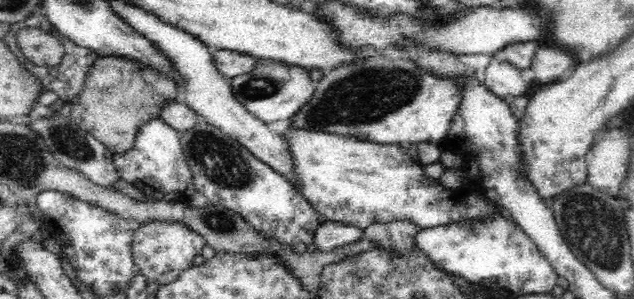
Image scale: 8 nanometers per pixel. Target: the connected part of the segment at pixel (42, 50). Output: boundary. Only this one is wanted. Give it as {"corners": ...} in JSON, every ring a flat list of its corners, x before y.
{"corners":[[24,27,16,35,22,59,30,59,36,65,58,65,64,55,64,45,43,29]]}

